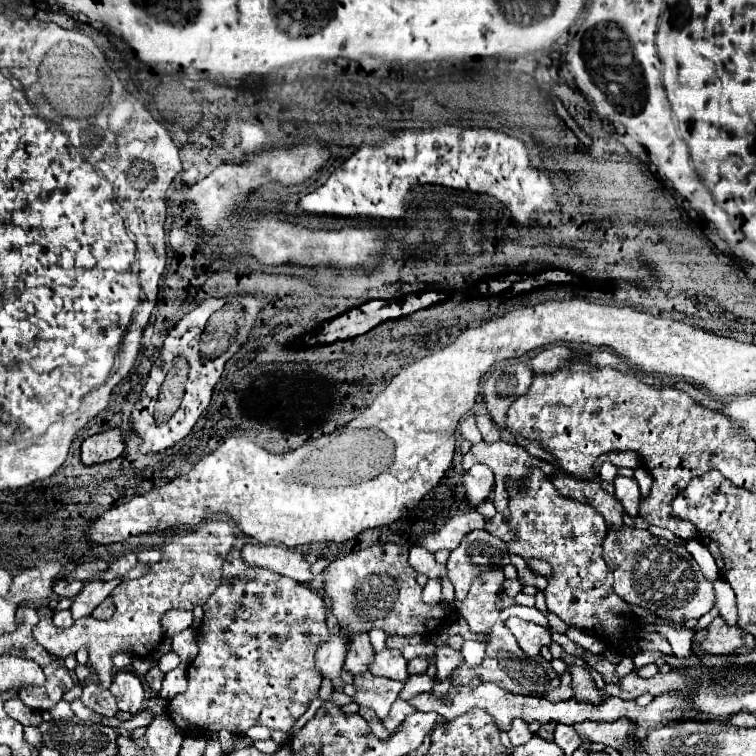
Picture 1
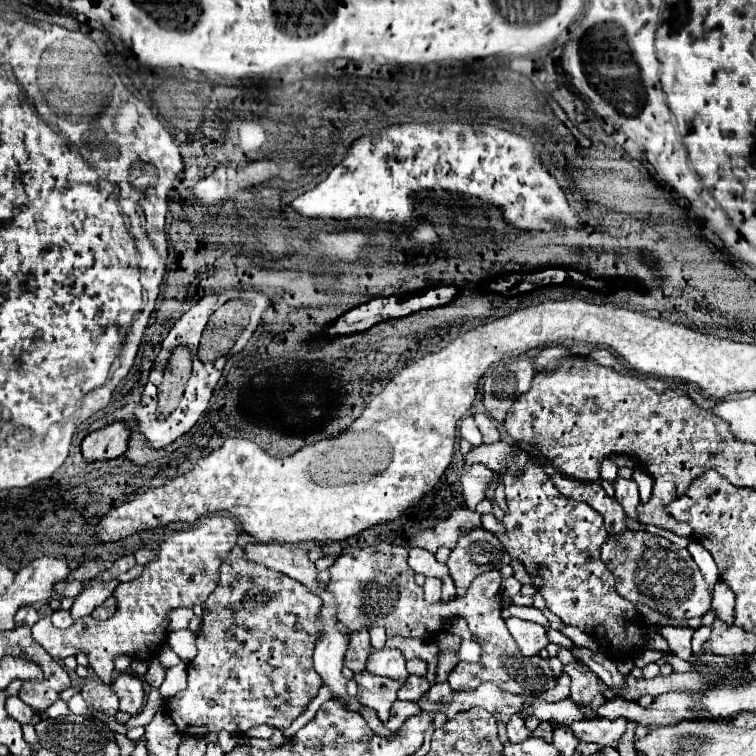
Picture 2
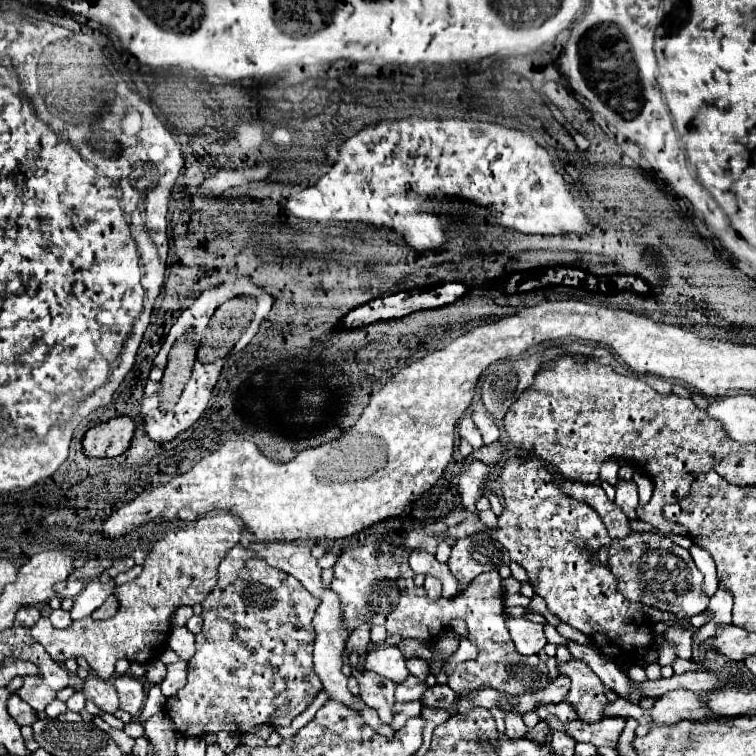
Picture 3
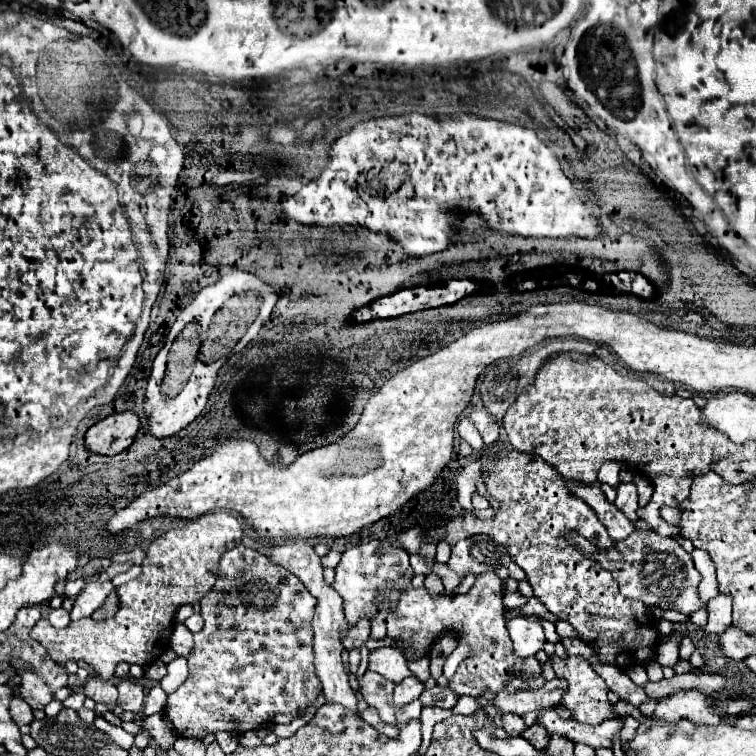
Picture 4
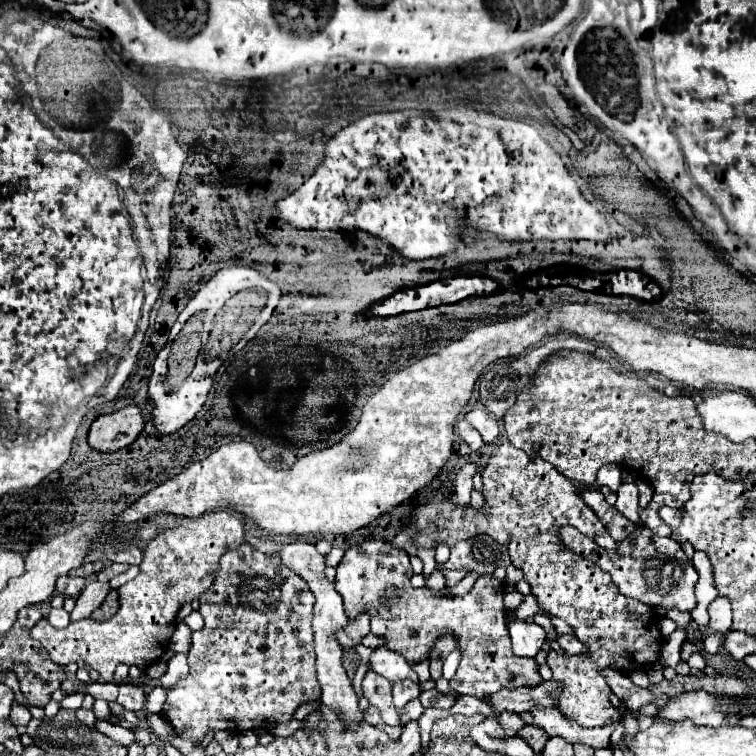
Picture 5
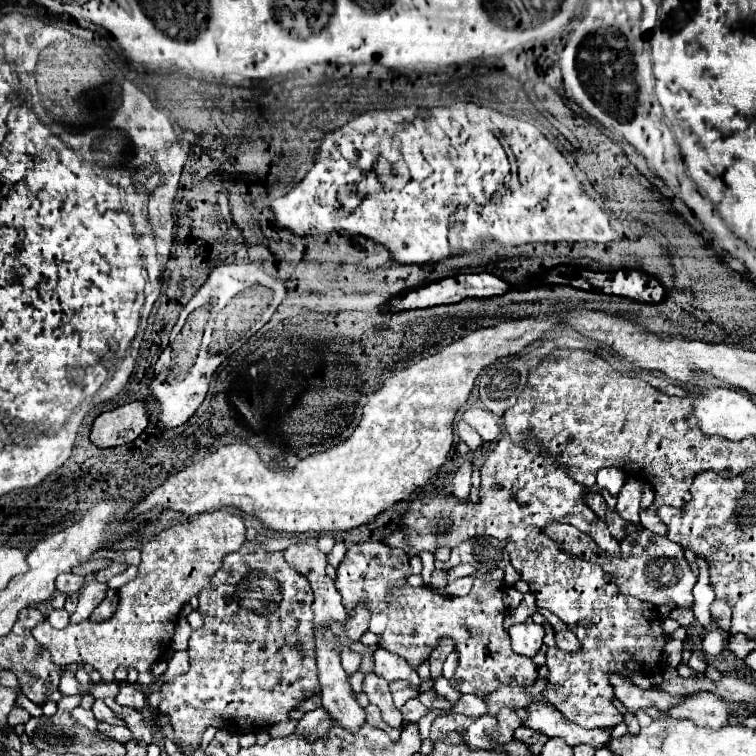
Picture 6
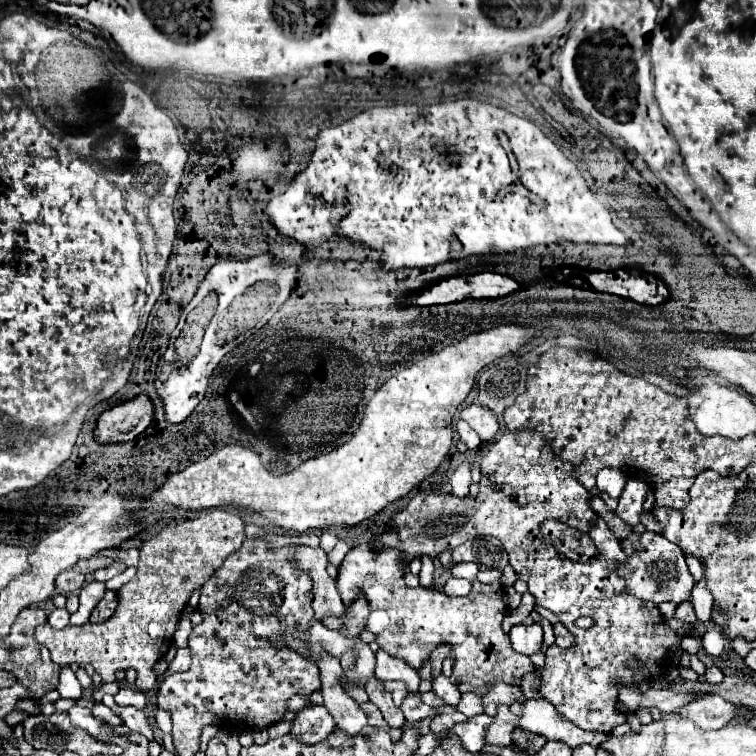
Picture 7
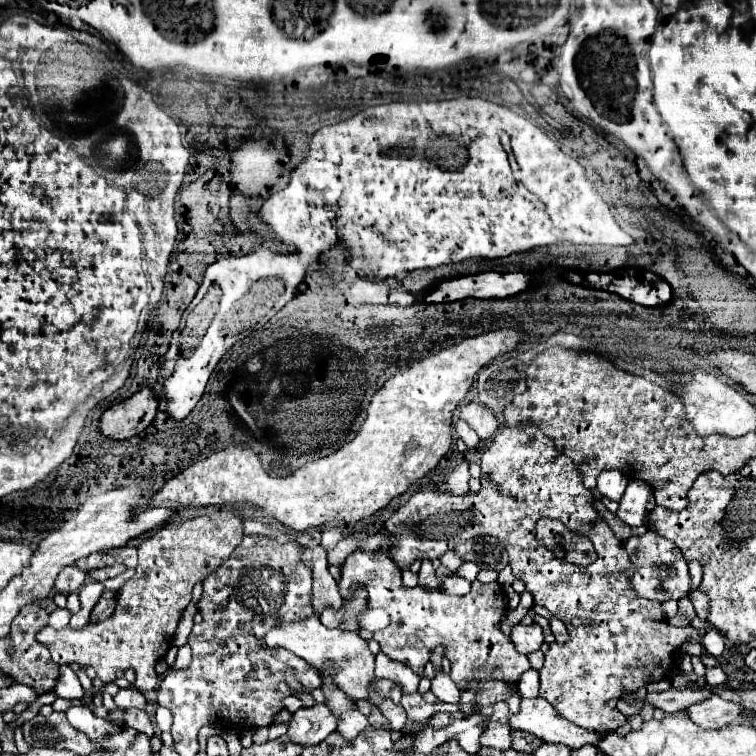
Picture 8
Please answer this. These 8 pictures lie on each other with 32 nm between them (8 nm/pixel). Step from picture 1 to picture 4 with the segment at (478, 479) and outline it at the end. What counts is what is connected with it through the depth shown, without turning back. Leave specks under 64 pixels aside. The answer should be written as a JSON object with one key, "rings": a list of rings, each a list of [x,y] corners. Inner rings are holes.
{"rings":[[[470,462],[460,474],[458,474],[458,502],[464,510],[472,512],[474,506],[472,506],[472,496],[476,494],[476,480],[486,472],[484,464],[482,462]]]}

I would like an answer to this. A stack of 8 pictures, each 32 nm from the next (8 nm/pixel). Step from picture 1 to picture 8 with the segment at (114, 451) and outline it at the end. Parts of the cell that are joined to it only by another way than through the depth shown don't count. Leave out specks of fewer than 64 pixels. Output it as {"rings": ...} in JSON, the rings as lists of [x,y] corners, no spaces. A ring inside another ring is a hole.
{"rings":[[[142,388],[132,398],[108,408],[100,418],[100,434],[112,440],[128,440],[140,434],[156,416],[158,402],[150,388]]]}

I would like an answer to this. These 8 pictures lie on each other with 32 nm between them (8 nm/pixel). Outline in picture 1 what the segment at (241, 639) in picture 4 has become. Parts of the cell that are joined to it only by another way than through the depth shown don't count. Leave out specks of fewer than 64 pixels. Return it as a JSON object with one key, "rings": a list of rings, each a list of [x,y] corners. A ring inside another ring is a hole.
{"rings":[[[230,550],[226,560],[224,560],[224,574],[222,574],[222,584],[220,588],[212,594],[210,602],[204,604],[204,620],[198,628],[198,646],[200,652],[194,658],[194,662],[188,666],[188,690],[180,696],[176,696],[174,700],[168,702],[168,716],[172,718],[172,722],[184,730],[184,732],[220,732],[222,728],[230,730],[232,734],[244,734],[248,728],[252,726],[266,726],[270,730],[280,730],[280,732],[288,732],[294,722],[308,710],[310,702],[318,698],[318,690],[320,690],[320,682],[322,676],[314,666],[314,654],[316,650],[328,640],[328,628],[326,628],[326,608],[324,608],[324,600],[322,596],[318,596],[316,592],[308,590],[306,586],[302,586],[300,582],[288,580],[280,574],[262,570],[262,568],[248,568],[242,560],[240,560],[240,550]]]}

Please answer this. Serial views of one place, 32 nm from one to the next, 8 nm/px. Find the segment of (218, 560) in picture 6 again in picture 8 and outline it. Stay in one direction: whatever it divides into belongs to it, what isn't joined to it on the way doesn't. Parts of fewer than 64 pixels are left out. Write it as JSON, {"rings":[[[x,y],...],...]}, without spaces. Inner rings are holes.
{"rings":[[[214,510],[212,514],[198,516],[192,520],[186,520],[176,526],[164,526],[158,530],[154,536],[142,540],[138,546],[138,566],[136,574],[132,580],[128,580],[118,592],[116,592],[116,610],[110,618],[98,622],[98,624],[86,624],[84,628],[64,628],[64,630],[54,630],[52,626],[44,626],[38,634],[36,640],[44,644],[52,660],[56,664],[80,664],[80,666],[92,666],[96,674],[102,678],[102,682],[114,682],[114,672],[116,670],[136,670],[136,686],[142,692],[152,692],[156,688],[158,676],[154,672],[154,666],[158,660],[164,658],[168,648],[172,646],[172,638],[178,626],[178,620],[184,612],[184,608],[192,600],[192,588],[198,582],[204,582],[204,578],[214,572],[222,562],[240,546],[244,538],[242,530],[242,518],[236,516],[230,510]]]}

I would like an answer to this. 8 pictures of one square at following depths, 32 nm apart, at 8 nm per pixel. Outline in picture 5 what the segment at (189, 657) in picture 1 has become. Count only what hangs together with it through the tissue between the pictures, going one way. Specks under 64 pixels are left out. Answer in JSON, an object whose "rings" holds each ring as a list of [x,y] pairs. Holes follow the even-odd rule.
{"rings":[[[178,622],[176,624],[176,630],[172,634],[172,640],[170,640],[172,642],[172,650],[186,654],[190,650],[190,644],[192,644],[190,634],[192,634],[192,630],[184,622]]]}

